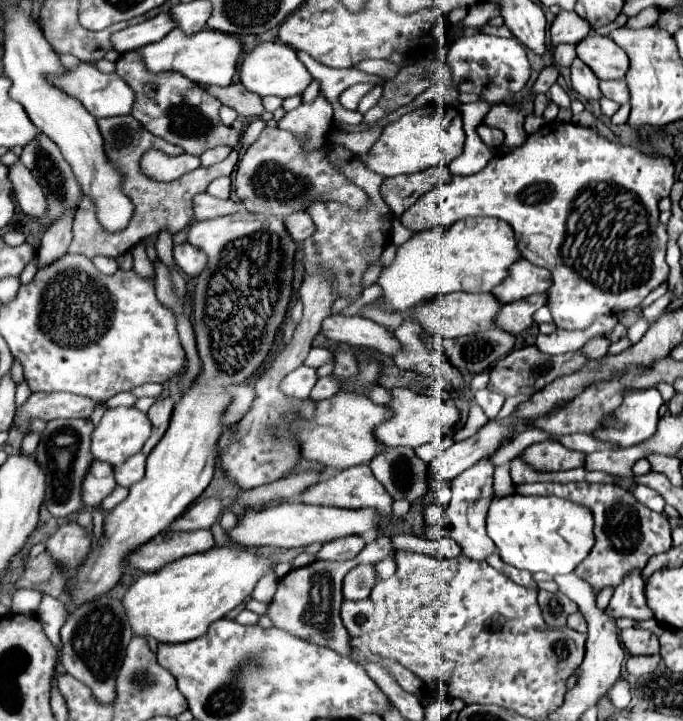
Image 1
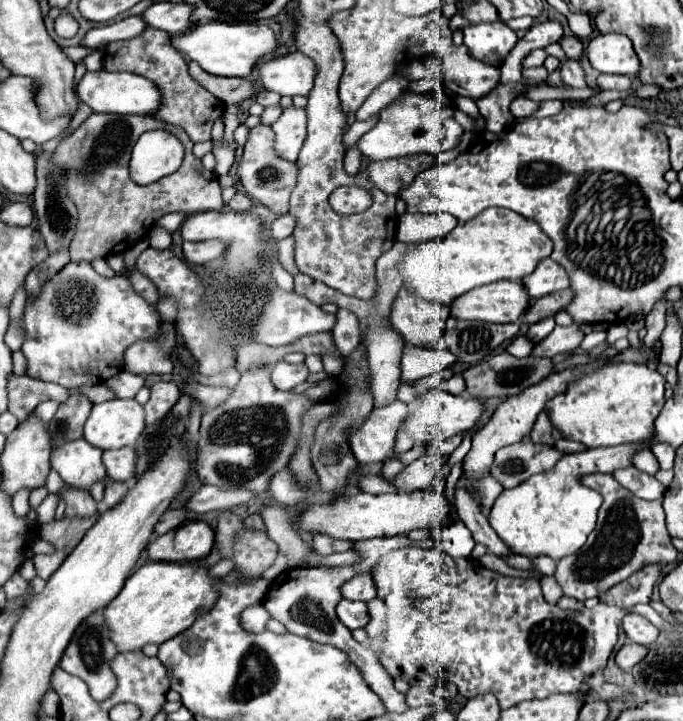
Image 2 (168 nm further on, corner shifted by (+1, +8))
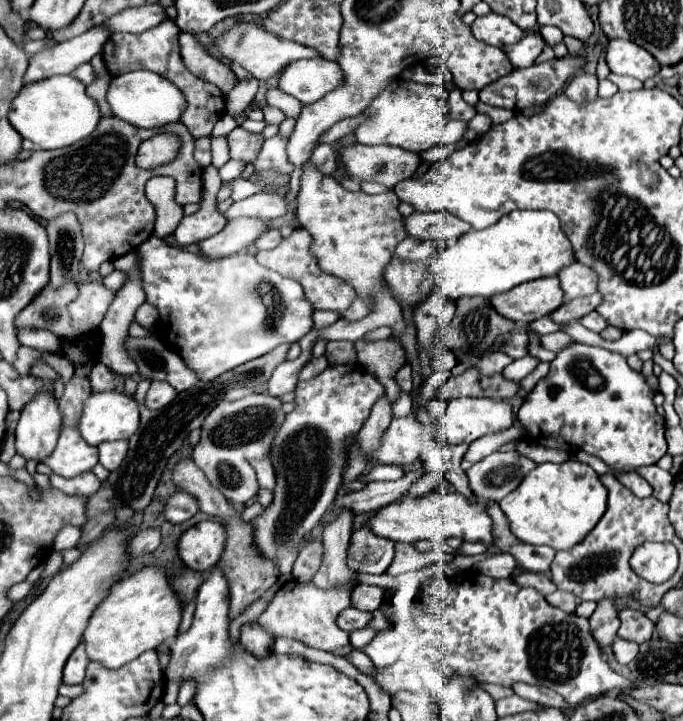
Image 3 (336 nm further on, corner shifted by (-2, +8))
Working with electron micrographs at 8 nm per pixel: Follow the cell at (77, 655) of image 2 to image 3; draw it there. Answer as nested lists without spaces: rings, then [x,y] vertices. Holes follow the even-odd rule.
[[[78,644],[78,648],[70,654],[70,658],[68,658],[66,666],[64,666],[64,678],[62,678],[62,682],[64,684],[82,684],[88,662],[90,660],[86,656],[84,644]]]

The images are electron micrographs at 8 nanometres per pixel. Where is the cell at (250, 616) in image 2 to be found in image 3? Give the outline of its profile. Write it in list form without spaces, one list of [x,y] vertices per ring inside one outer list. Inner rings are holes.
[[[244,624],[240,628],[240,642],[256,658],[268,656],[272,652],[272,646],[274,646],[274,638],[258,624]]]

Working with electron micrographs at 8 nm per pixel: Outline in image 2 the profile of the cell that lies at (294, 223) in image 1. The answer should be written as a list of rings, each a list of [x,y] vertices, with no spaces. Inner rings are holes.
[[[289,214],[279,216],[271,224],[271,240],[281,240],[281,238],[291,236],[293,230],[295,230],[295,224],[297,224],[297,220],[293,220],[293,216],[289,216]]]

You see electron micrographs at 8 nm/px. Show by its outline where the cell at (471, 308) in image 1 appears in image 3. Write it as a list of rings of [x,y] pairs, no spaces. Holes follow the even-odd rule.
[[[558,276],[538,278],[524,282],[508,292],[490,298],[490,304],[504,318],[514,322],[534,322],[542,316],[550,316],[564,302]]]

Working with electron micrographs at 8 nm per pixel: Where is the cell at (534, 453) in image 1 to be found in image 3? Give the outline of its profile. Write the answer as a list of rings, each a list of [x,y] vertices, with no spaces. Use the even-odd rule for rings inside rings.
[[[494,452],[490,456],[486,456],[484,460],[476,462],[470,466],[470,470],[466,470],[468,476],[468,486],[474,492],[474,496],[486,502],[500,502],[506,494],[510,494],[514,488],[518,488],[518,484],[522,482],[522,476],[528,474],[532,468],[536,468],[536,464],[524,456],[520,456],[518,452]]]

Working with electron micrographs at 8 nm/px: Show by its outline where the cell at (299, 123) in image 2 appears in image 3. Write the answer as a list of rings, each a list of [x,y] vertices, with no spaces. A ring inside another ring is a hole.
[[[282,136],[264,140],[262,150],[260,150],[258,158],[254,160],[254,168],[256,170],[272,170],[278,174],[290,174],[294,170],[294,166],[286,158],[286,140],[288,138],[282,138]]]

